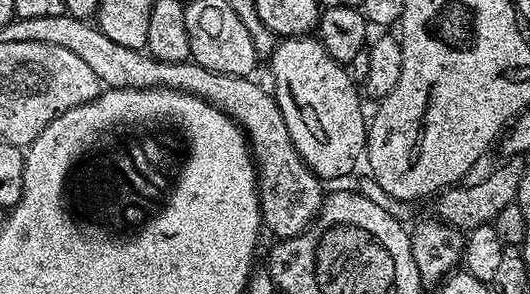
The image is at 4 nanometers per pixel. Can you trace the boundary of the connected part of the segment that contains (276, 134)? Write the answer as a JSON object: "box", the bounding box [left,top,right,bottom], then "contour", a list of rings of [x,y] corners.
{"box":[156,60,324,238],"contour":[[[156,60],[156,76],[162,76],[162,88],[178,88],[181,92],[194,92],[197,89],[198,79],[206,80],[214,92],[205,93],[205,100],[216,106],[226,116],[230,116],[235,124],[242,129],[256,165],[258,178],[258,205],[262,207],[262,223],[267,233],[271,232],[274,238],[285,238],[300,234],[310,225],[310,221],[318,214],[324,199],[323,181],[315,176],[314,171],[300,158],[292,138],[288,134],[288,126],[284,122],[284,114],[280,114],[280,106],[274,101],[274,93],[269,87],[261,88],[250,76],[233,76],[220,74],[208,70],[204,66],[190,60],[184,62],[160,62]]]}

